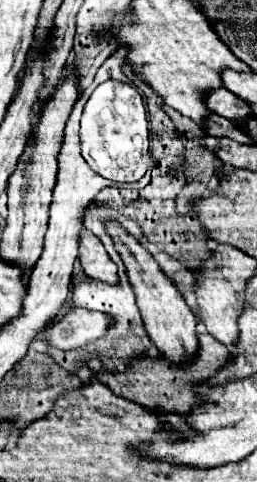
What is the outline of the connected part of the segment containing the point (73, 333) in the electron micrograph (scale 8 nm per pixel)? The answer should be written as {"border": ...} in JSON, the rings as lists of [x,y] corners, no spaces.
{"border":[[[69,308],[59,320],[51,320],[39,332],[37,340],[47,348],[71,352],[103,338],[111,324],[113,316],[109,314],[85,308]]]}

